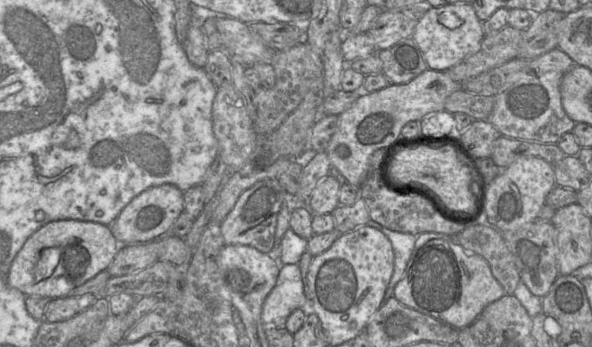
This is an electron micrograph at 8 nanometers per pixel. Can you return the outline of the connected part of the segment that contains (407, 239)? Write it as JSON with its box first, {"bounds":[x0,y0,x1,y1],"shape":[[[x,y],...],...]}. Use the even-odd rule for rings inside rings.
{"bounds":[367,219,418,304],"shape":[[[371,219],[367,224],[382,231],[382,233],[386,235],[392,244],[394,252],[394,270],[384,295],[384,301],[382,303],[384,304],[393,296],[394,288],[405,272],[418,235],[392,231]]]}

